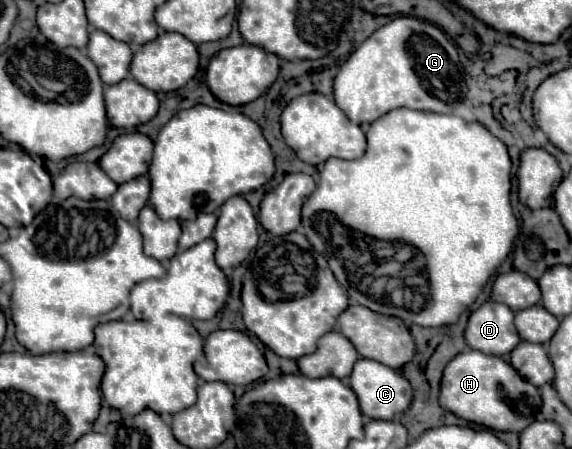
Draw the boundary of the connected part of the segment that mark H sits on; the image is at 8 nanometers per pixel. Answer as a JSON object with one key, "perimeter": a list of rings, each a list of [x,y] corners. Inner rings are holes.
{"perimeter":[[[481,351],[459,353],[443,371],[439,405],[457,417],[479,423],[493,431],[523,431],[541,411],[541,395],[535,385],[519,377],[501,357]]]}

